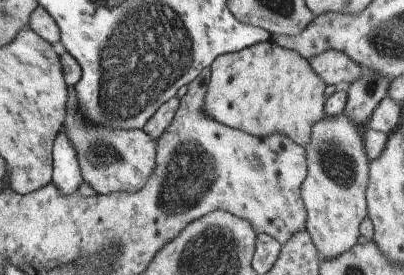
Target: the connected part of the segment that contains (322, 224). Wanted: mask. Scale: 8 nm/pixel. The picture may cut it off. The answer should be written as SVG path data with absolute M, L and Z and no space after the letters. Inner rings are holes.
M347 115L325 117L313 125L311 142L305 147L308 175L301 185L301 196L306 206L306 231L320 254L320 258L332 259L352 251L360 235L361 221L368 216L366 190L369 178L369 161L366 155L363 133Z

